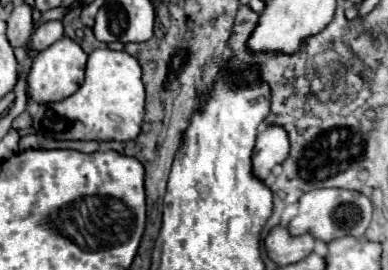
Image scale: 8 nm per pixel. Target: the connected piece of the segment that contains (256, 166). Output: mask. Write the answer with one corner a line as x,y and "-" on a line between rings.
267,125
257,135
253,151
253,171
265,179
273,165
283,163
289,155
289,135
281,125

